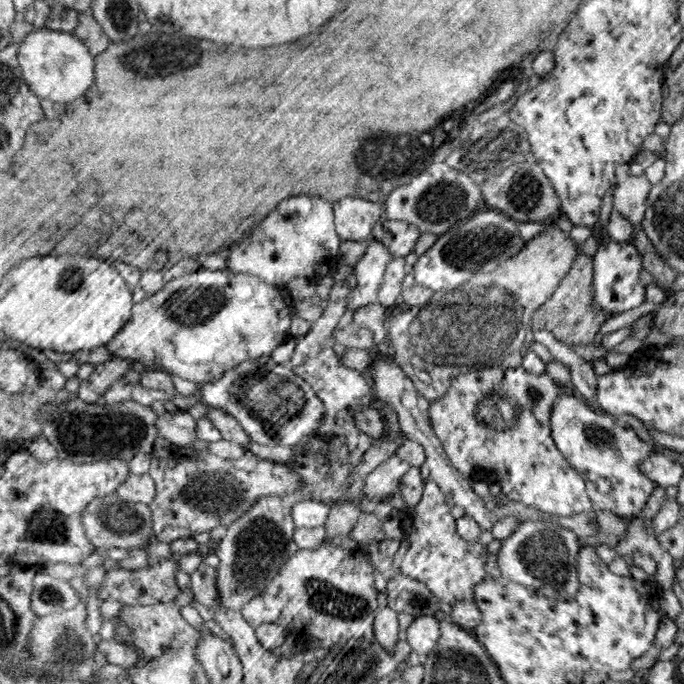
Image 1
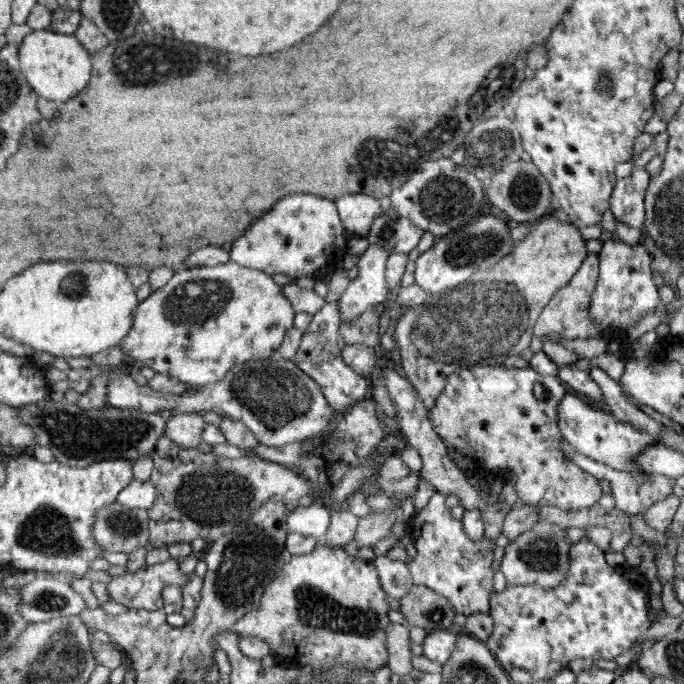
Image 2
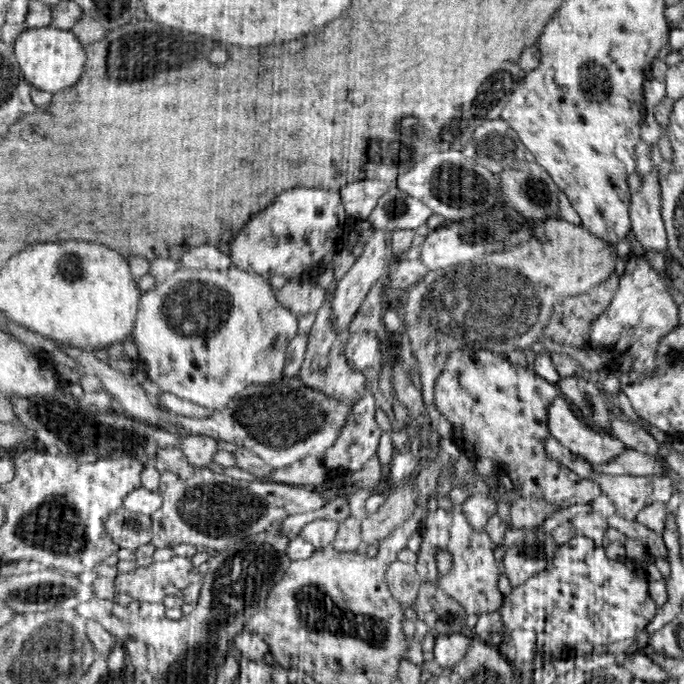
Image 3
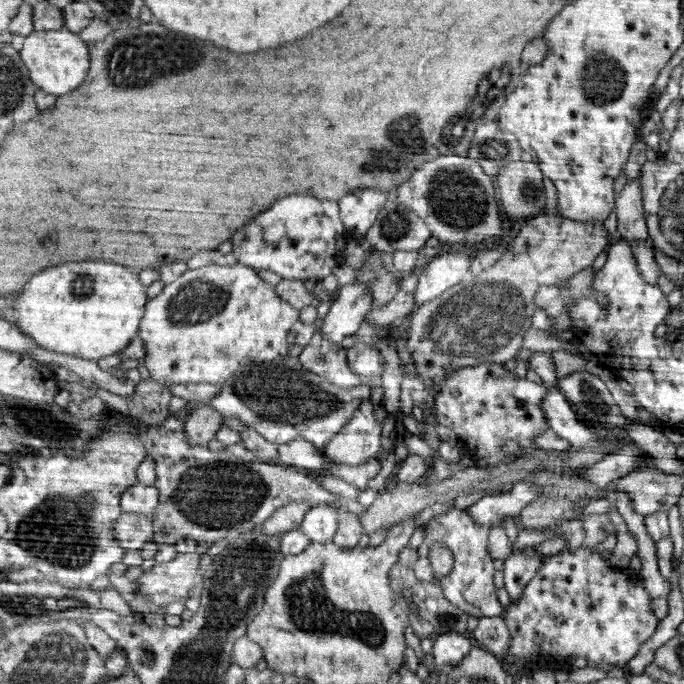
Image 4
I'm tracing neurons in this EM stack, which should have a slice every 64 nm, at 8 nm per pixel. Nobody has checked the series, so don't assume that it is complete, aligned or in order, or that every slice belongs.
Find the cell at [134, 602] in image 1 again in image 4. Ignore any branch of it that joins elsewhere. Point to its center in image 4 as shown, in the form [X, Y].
[166, 583]

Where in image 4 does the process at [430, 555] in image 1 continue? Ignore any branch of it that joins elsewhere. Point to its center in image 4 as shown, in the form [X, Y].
[472, 585]

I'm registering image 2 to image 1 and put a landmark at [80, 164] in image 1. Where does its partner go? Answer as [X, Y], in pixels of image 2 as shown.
[78, 167]

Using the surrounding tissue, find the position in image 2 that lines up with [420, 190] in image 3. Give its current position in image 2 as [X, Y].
[416, 207]

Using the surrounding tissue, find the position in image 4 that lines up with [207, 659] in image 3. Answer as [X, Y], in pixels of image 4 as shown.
[207, 665]

